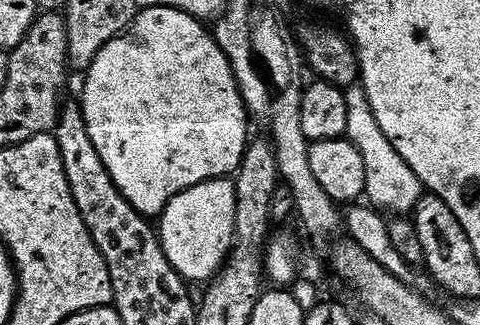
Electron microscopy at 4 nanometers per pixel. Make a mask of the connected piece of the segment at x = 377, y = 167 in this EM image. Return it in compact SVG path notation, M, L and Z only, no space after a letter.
M361 85L345 88L346 104L348 105L348 125L345 138L350 140L360 153L360 161L364 161L364 195L377 210L383 213L410 213L418 206L424 194L422 182L408 169L408 161L392 149L388 137L380 133L380 125L376 125L376 117L372 117L372 109L366 100Z

